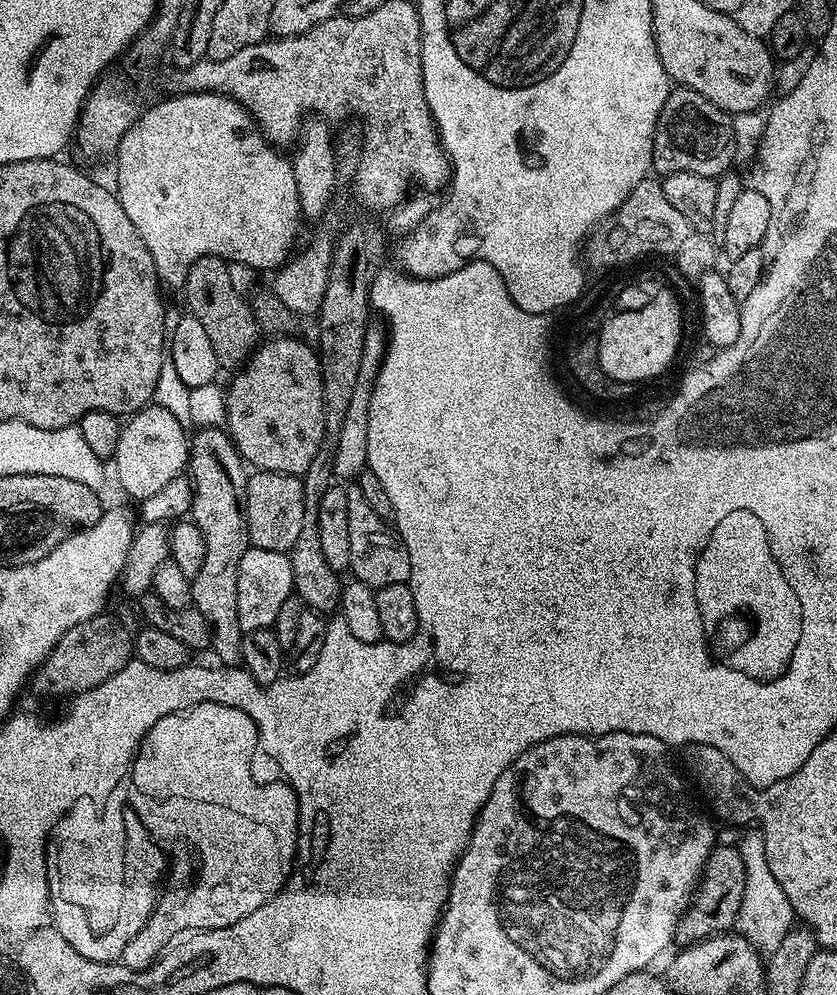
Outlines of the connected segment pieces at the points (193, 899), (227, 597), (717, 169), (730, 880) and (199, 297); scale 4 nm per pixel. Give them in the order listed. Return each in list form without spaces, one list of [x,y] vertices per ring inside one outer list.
[[[198,703],[185,712],[166,715],[165,718],[160,718],[151,728],[149,735],[144,737],[142,747],[130,765],[130,781],[132,780],[133,792],[130,806],[138,814],[138,818],[146,826],[148,833],[157,841],[189,840],[196,847],[197,857],[195,856],[195,859],[198,863],[195,865],[195,870],[198,874],[198,882],[194,885],[194,890],[191,891],[189,898],[182,898],[181,901],[173,903],[163,910],[152,912],[142,930],[124,946],[119,961],[125,968],[144,971],[152,967],[158,957],[167,949],[167,946],[176,938],[174,937],[176,934],[182,936],[193,931],[224,929],[226,926],[233,925],[236,921],[244,920],[246,914],[257,912],[262,905],[268,904],[281,891],[292,875],[299,847],[299,793],[296,793],[292,787],[282,780],[270,784],[256,784],[255,778],[252,777],[252,759],[255,758],[259,748],[260,738],[256,735],[256,723],[253,722],[253,719],[245,711],[237,710],[232,706],[222,706],[221,703]]]
[[[197,427],[193,432],[190,436],[186,467],[192,485],[190,518],[202,534],[206,556],[202,558],[202,568],[198,570],[198,574],[191,577],[192,607],[198,610],[198,614],[202,614],[206,622],[210,652],[220,659],[217,661],[221,665],[236,666],[241,663],[242,638],[245,634],[244,628],[238,622],[238,566],[242,562],[242,554],[250,547],[248,523],[244,517],[244,489],[248,486],[249,473],[244,472],[246,462],[223,427]]]
[[[673,87],[660,111],[652,147],[652,172],[661,177],[685,172],[719,178],[737,159],[733,117],[689,88]]]
[[[713,847],[704,867],[704,875],[692,894],[688,909],[680,915],[675,943],[680,946],[697,944],[710,936],[718,936],[736,928],[738,910],[742,910],[742,894],[746,894],[746,866],[739,847]]]
[[[217,256],[198,258],[198,262],[194,262],[186,274],[182,295],[188,303],[187,311],[198,318],[198,322],[202,322],[202,327],[206,329],[221,369],[239,369],[256,351],[262,333],[256,324],[251,303],[240,296],[234,286],[230,286],[228,264]]]

